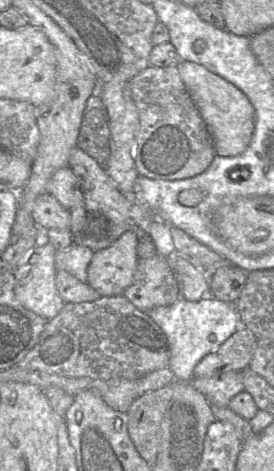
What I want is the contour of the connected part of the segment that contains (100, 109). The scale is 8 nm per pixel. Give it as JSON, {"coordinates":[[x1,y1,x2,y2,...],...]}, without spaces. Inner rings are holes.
{"coordinates":[[91,95,86,102,77,147,106,170,111,152,111,132,108,113,99,96]]}

